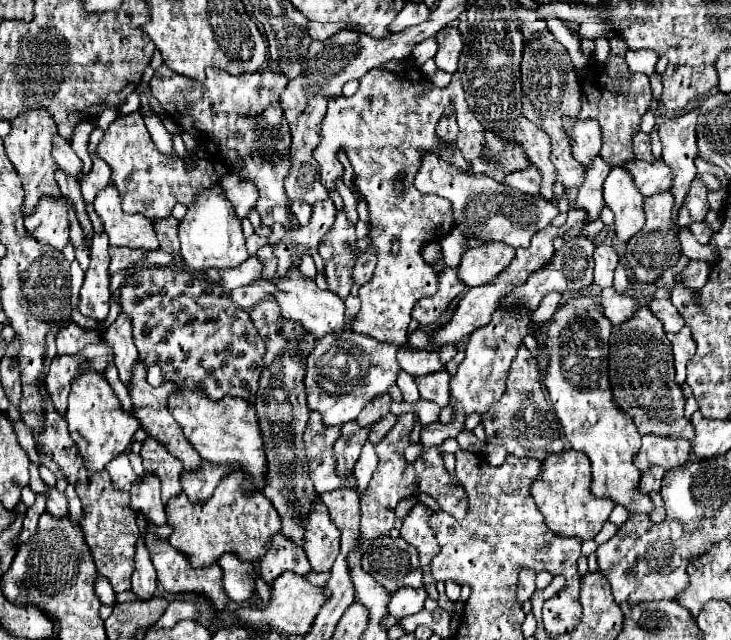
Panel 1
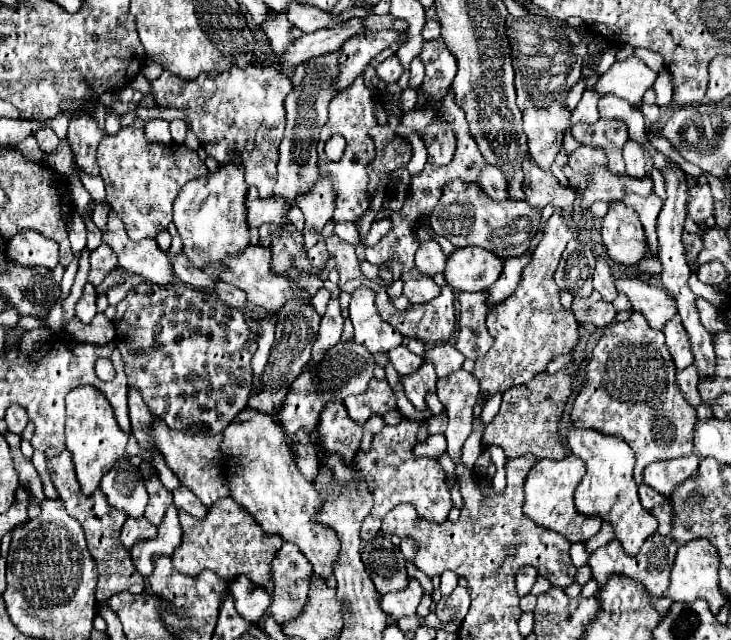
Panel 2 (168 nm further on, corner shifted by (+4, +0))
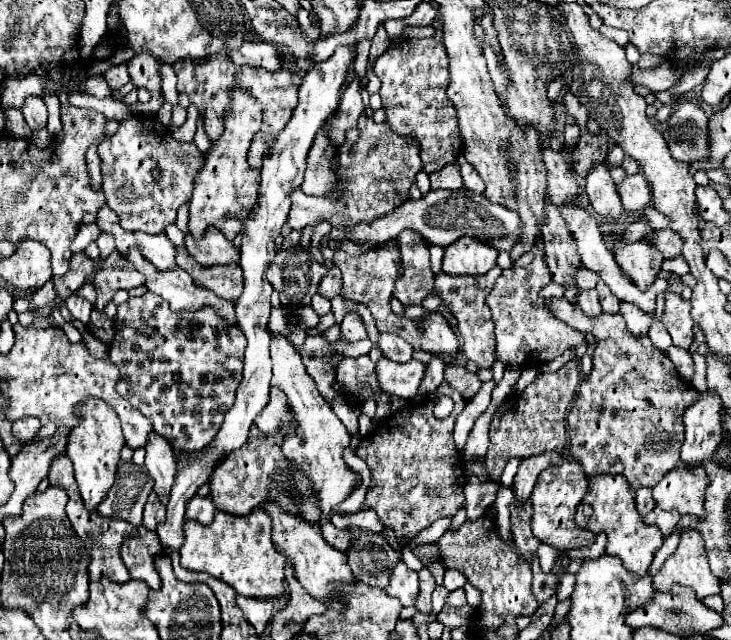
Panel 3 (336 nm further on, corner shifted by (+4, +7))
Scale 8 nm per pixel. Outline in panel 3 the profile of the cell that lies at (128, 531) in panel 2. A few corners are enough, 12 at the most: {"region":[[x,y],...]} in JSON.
{"region":[[137,528],[121,558],[135,580],[159,590],[153,558],[163,554],[157,534]]}

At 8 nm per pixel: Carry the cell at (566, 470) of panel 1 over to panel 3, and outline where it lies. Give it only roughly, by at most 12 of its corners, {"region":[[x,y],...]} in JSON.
{"region":[[581,462],[543,470],[531,530],[557,550],[589,546],[573,520],[587,492]]}

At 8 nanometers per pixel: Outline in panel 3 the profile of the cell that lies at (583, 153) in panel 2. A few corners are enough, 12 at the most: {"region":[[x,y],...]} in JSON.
{"region":[[605,162],[591,166],[585,192],[599,216],[623,214]]}

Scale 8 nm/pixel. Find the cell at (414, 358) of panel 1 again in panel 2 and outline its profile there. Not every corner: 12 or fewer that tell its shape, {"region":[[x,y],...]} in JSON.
{"region":[[405,345],[391,349],[389,359],[399,375],[417,371],[423,359]]}

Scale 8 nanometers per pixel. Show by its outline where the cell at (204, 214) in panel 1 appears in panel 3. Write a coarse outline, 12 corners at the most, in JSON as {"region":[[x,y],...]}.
{"region":[[233,90],[225,132],[205,152],[189,234],[233,240],[253,216],[259,170],[245,158],[263,106]]}

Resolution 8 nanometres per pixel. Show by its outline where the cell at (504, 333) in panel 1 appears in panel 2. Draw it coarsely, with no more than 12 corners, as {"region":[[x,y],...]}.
{"region":[[547,221],[515,293],[487,313],[495,343],[473,375],[493,395],[577,345],[553,281],[579,235]]}

